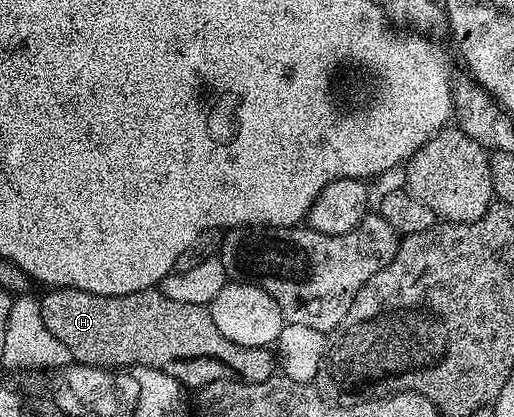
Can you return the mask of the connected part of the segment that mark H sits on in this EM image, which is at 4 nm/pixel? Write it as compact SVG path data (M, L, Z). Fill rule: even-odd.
M51 288L46 293L38 299L41 318L49 332L65 348L69 348L72 359L80 366L135 366L144 370L160 370L180 382L184 388L198 388L206 386L208 382L261 384L261 380L269 380L276 373L277 362L268 347L242 346L233 344L233 340L225 340L225 336L217 332L217 324L213 324L208 307L169 300L162 289L152 288L125 296L97 296L93 292L81 292L73 288Z

